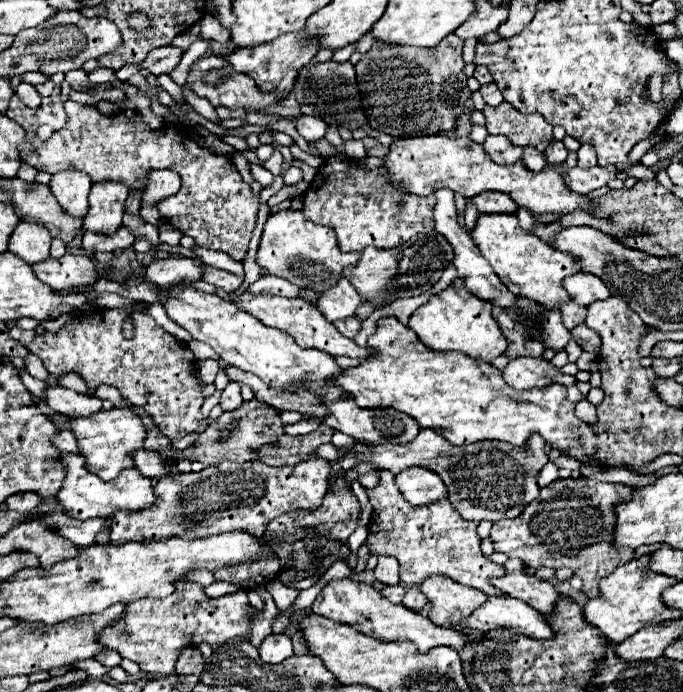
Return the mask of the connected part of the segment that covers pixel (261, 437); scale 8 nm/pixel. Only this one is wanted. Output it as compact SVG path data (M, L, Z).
M251 400L251 402L243 402L237 410L233 412L223 412L217 420L211 420L211 424L207 426L207 430L203 434L199 434L199 438L187 446L185 450L171 450L171 454L167 454L167 458L177 460L177 458L187 458L191 462L203 462L205 466L211 464L219 464L223 460L231 460L231 462L255 462L259 456L257 452L267 446L267 444L275 444L279 440L279 436L283 436L283 424L279 418L279 412L263 402Z

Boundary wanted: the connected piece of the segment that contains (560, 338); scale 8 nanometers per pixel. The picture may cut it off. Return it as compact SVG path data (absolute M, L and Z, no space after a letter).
M547 310L543 312L543 344L551 348L553 352L559 352L565 348L565 344L571 340L571 332L561 322L559 310Z

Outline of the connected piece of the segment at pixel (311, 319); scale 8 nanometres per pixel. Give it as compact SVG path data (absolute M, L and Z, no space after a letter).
M241 292L231 302L239 304L239 308L243 308L243 312L255 316L263 324L287 332L291 338L295 338L295 342L301 348L323 350L323 352L329 352L331 356L353 356L353 358L367 358L367 356L371 356L371 348L361 348L353 340L341 336L339 330L331 322L327 322L325 316L321 316L321 312L317 308L313 308L311 302L307 302L303 298L281 298L281 296L273 296L273 294Z

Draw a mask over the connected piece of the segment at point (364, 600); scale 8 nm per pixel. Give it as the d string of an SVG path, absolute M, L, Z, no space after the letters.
M339 578L339 580L329 580L315 604L311 606L311 610L319 616L331 618L335 622L343 622L353 626L355 630L359 630L361 634L379 638L379 640L401 640L407 638L411 640L421 652L427 652L433 646L451 646L457 652L461 652L467 644L467 636L453 630L453 628L441 628L435 626L429 618L423 618L419 612L413 612L409 608L405 608L403 604L393 604L387 598L383 598L383 594L379 590L375 590L373 586L365 584L365 582L357 582L353 578Z

